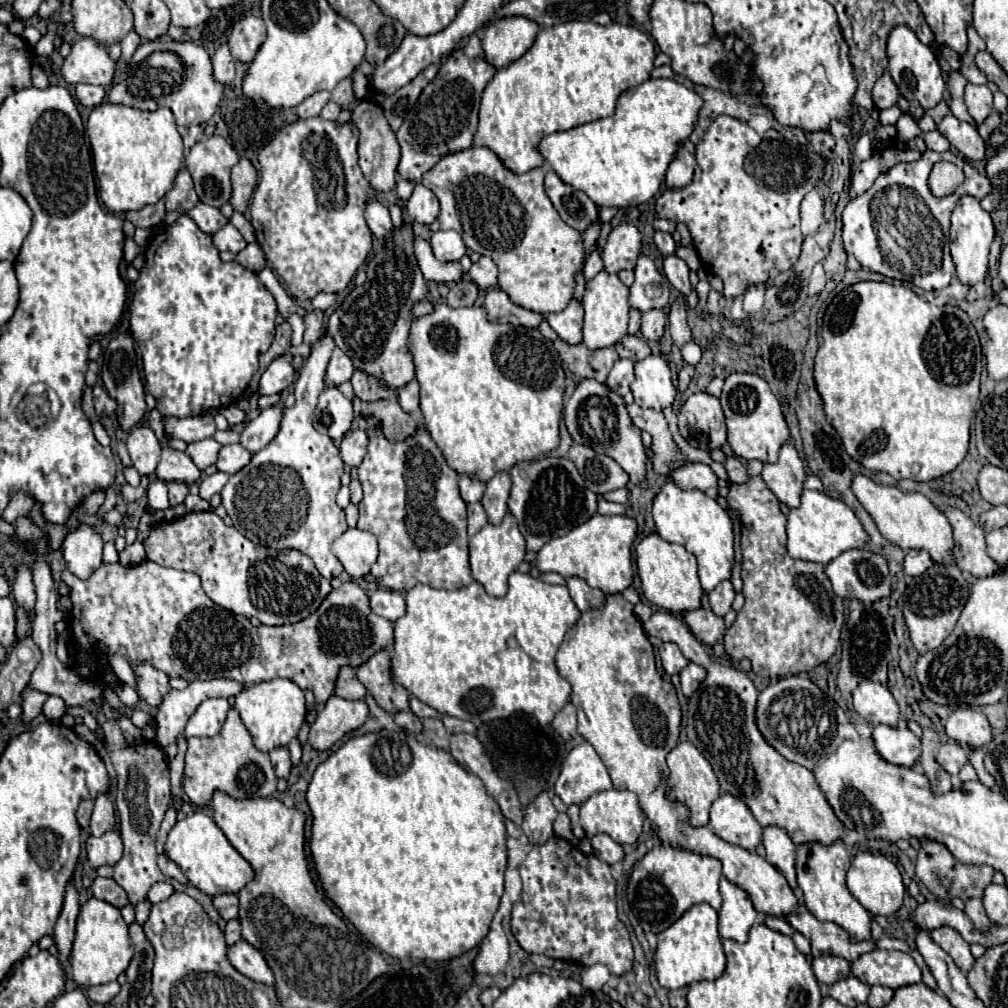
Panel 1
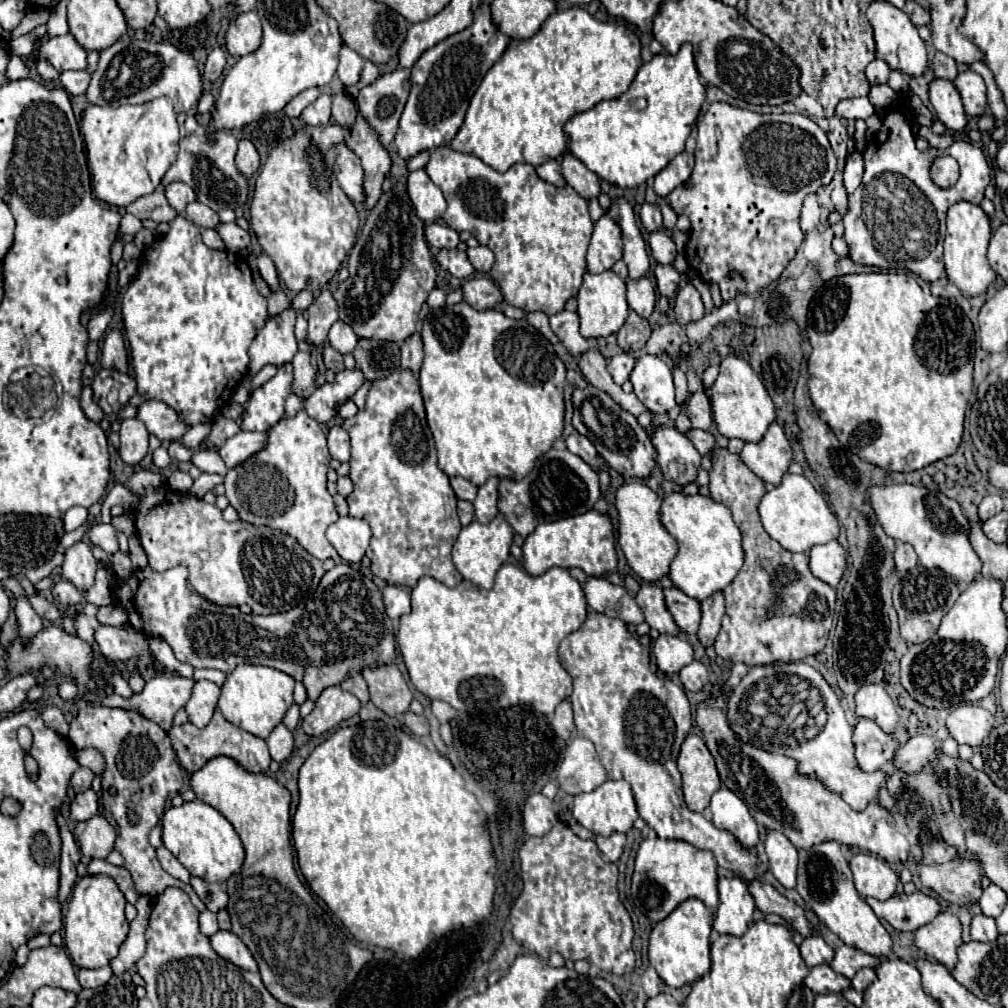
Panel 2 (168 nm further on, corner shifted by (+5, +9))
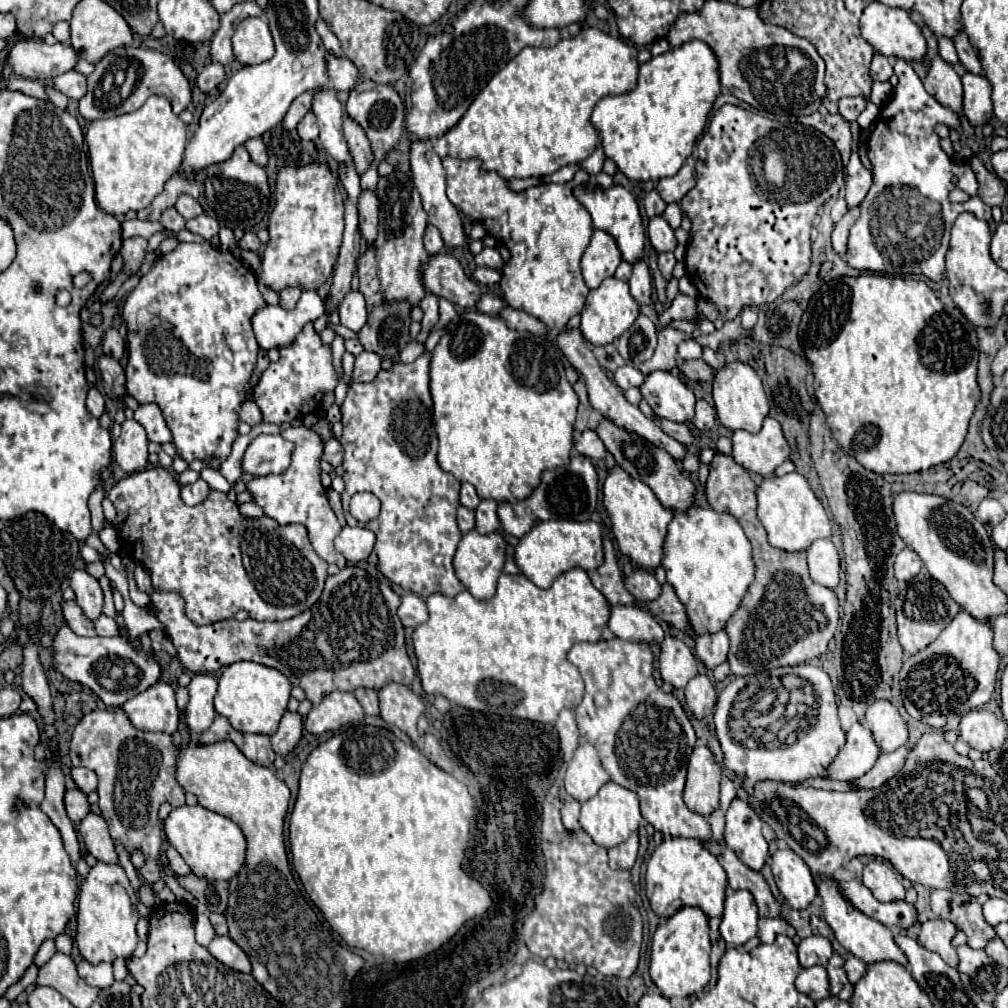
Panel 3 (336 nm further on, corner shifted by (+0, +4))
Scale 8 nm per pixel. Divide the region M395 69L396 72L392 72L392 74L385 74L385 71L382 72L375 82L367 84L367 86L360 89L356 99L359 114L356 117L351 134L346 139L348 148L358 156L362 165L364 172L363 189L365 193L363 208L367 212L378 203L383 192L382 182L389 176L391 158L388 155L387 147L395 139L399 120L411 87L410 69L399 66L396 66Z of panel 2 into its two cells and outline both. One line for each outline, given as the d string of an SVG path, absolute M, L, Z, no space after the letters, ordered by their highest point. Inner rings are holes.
M396 66L395 69L396 72L392 72L392 74L385 74L385 71L382 72L375 82L361 88L356 99L357 111L368 122L370 128L373 128L378 136L378 141L384 147L390 146L395 139L399 120L411 87L410 69L399 66Z
M358 114L351 134L346 139L348 148L354 152L364 172L363 208L368 212L378 203L382 194L382 182L389 176L391 158L387 147L382 146L378 136L366 120Z

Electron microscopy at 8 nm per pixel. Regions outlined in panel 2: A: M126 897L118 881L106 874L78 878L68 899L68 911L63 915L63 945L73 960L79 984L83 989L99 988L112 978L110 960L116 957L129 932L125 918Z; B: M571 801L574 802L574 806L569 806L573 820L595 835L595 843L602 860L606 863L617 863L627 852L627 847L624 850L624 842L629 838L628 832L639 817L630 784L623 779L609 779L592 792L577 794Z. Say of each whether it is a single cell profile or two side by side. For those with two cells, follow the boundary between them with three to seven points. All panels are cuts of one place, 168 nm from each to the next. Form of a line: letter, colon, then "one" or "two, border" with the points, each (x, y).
A: two, border (108, 965), (79, 967), (76, 969)
B: two, border (627, 834), (621, 831), (613, 831), (607, 836), (595, 836)

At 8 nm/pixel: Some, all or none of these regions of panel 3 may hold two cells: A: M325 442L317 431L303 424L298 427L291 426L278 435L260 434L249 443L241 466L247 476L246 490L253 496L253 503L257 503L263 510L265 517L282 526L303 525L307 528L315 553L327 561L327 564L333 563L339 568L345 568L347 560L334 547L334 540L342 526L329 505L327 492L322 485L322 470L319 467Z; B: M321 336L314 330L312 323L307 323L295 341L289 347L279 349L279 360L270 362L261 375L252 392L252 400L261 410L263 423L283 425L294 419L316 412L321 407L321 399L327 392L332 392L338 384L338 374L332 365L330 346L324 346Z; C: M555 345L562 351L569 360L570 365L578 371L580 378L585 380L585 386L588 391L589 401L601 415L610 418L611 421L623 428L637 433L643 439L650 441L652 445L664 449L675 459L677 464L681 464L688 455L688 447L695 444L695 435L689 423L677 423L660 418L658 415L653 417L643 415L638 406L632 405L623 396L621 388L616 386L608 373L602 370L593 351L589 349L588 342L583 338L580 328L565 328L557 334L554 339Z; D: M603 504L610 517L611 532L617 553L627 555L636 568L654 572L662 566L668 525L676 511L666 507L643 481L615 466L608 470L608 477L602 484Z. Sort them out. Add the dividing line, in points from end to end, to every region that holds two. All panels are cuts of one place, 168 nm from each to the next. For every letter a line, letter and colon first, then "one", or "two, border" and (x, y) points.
A: two, border (279, 434), (293, 446), (286, 469), (277, 473), (247, 477)
B: one
C: two, border (653, 417), (668, 435), (682, 442), (687, 447)
D: one

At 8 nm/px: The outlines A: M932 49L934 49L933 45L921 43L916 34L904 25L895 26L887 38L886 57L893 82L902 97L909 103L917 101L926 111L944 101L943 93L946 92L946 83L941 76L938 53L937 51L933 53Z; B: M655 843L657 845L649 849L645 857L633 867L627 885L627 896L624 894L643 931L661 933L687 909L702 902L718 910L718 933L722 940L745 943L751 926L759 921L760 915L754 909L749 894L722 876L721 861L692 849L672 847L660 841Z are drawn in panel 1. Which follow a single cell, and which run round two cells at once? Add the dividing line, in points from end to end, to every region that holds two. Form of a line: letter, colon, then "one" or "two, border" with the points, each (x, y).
A: one
B: two, border (722, 876), (718, 882), (721, 898), (718, 910)

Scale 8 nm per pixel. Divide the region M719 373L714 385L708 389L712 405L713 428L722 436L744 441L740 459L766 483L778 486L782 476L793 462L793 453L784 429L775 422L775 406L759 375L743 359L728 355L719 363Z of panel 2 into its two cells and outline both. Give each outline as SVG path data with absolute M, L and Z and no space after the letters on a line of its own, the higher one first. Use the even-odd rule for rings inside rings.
M728 355L719 363L719 373L714 385L708 389L712 405L713 428L722 436L746 442L760 442L768 427L775 421L775 406L759 375L743 359Z
M775 421L760 442L744 441L739 455L742 462L767 486L778 486L793 462L790 441L782 426Z

